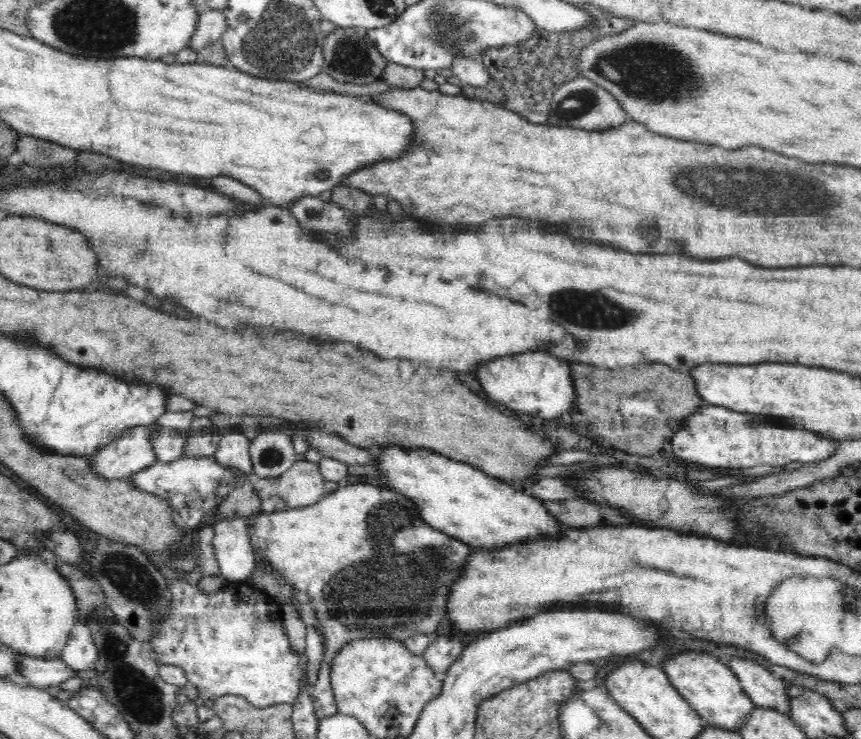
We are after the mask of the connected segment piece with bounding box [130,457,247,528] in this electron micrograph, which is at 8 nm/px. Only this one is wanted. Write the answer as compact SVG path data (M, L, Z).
M180 457L167 463L156 461L130 477L138 490L155 494L170 505L174 524L180 528L194 528L202 524L206 515L214 512L219 501L216 496L218 485L230 483L234 488L247 480L244 472L233 470L229 466L220 466L213 457Z

